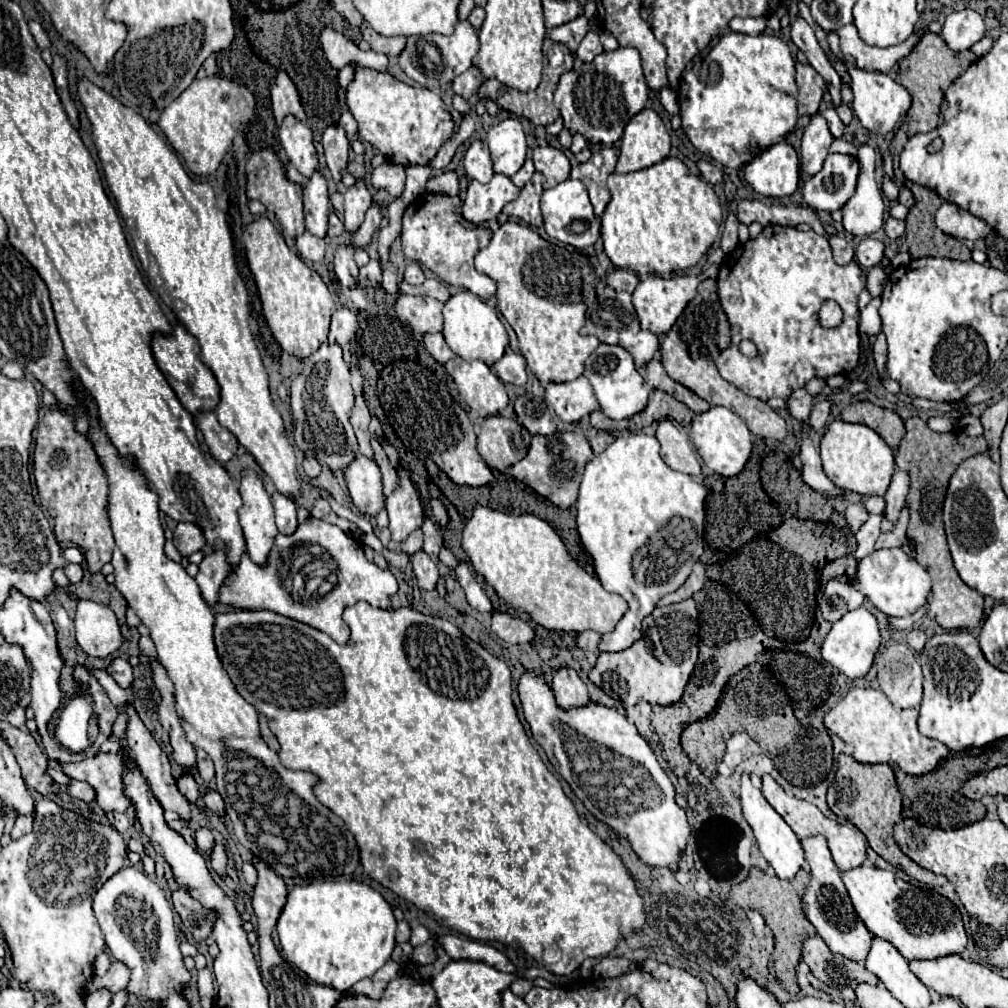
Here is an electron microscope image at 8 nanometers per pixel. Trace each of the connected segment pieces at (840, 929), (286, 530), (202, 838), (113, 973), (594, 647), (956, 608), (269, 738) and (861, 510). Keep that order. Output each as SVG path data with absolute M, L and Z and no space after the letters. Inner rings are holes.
M814 835L814 837L804 837L800 843L806 853L806 861L810 865L810 875L812 875L810 885L806 887L806 891L802 895L802 905L804 905L804 913L806 913L808 921L816 927L818 935L824 939L824 943L828 945L828 949L832 953L844 955L852 961L864 961L868 955L872 937L870 937L870 931L866 929L866 925L860 923L858 915L854 913L846 887L840 879L840 871L832 861L826 839L822 835Z
M274 493L272 495L272 503L274 503L274 509L276 509L276 525L278 525L278 531L282 535L292 535L296 531L296 527L298 527L294 501L286 499L280 493Z
M198 829L196 831L196 845L204 851L204 855L210 853L210 847L214 845L214 835L210 829Z
M114 961L104 977L92 977L92 981L88 981L88 993L92 993L92 989L100 989L100 985L112 989L112 993L118 993L128 985L130 973L132 971L122 961Z
M584 631L584 633L578 635L576 641L578 641L578 647L586 647L586 649L598 653L598 643L600 643L600 639L602 639L600 633L596 633L596 631Z
M920 417L906 421L906 435L896 451L896 465L910 473L910 493L906 505L910 509L908 539L916 549L916 561L930 573L932 591L928 597L928 617L938 621L942 629L972 629L980 623L984 613L984 597L970 589L956 573L942 523L942 503L948 489L948 479L954 473L956 465L962 459L968 459L976 453L986 453L988 445L984 437L972 439L964 431L956 429L952 433L934 433Z
M260 715L260 733L262 733L264 741L266 741L274 751L278 751L278 749L280 749L280 745L278 745L278 741L276 741L274 733L272 733L272 731L270 731L270 727L268 727L268 719L266 719L264 715Z
M860 501L860 503L852 503L852 505L848 505L846 511L844 511L844 517L846 517L846 521L848 521L852 533L856 533L856 531L868 521L870 515L868 515L864 503Z

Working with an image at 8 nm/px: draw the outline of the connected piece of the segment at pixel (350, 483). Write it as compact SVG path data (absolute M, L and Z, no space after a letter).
M356 455L344 469L344 481L350 491L352 503L364 515L376 515L384 507L380 469L374 459Z

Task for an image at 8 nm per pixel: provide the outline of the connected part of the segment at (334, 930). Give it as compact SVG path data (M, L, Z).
M324 881L294 887L288 893L288 901L280 913L276 929L286 961L294 963L312 981L334 987L340 993L352 989L352 985L356 985L364 977L372 977L390 959L396 945L396 919L392 915L390 905L378 891L358 881Z

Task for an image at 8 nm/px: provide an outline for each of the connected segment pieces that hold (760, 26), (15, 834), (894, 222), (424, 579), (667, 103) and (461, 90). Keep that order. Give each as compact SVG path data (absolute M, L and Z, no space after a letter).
M734 17L730 21L730 29L746 35L760 35L766 29L766 17Z
M28 813L28 815L20 815L14 823L14 829L12 829L12 839L18 839L26 833L32 831L32 821L34 821L34 813Z
M888 217L884 229L886 229L886 235L888 235L890 239L898 239L898 237L904 235L904 221L898 221L898 219Z
M424 551L414 553L410 559L412 559L412 567L414 567L414 575L416 575L418 585L420 585L424 591L436 589L436 583L438 583L438 579L440 579L436 563L432 563L432 559L430 559Z
M665 87L659 92L660 102L670 115L680 115L678 96L670 88Z
M470 67L460 77L454 79L454 93L458 93L464 99L470 99L478 91L482 81L484 81L484 77L482 77L480 67Z

